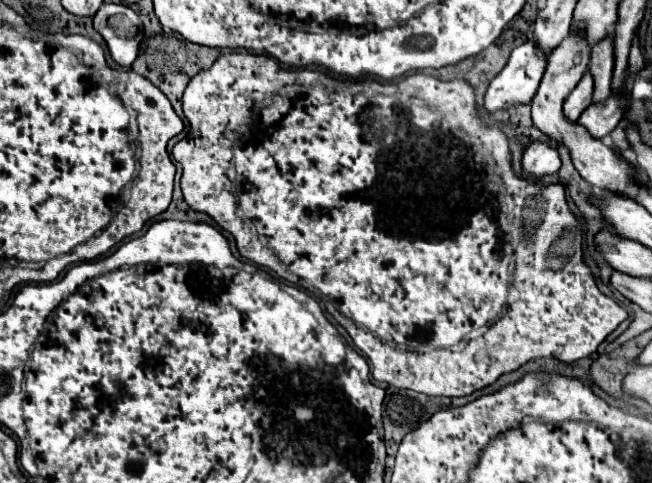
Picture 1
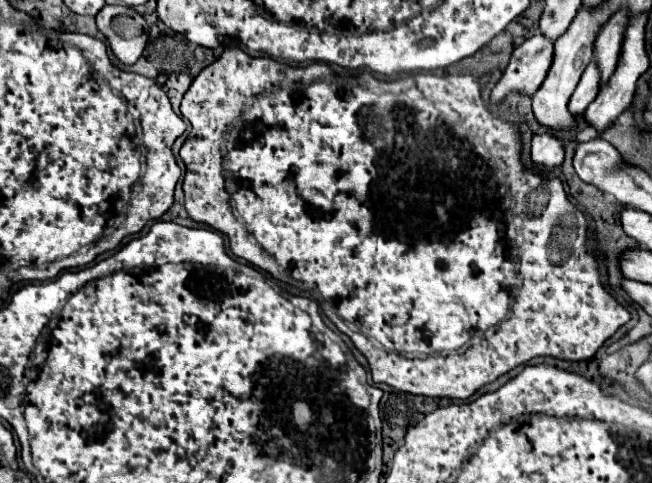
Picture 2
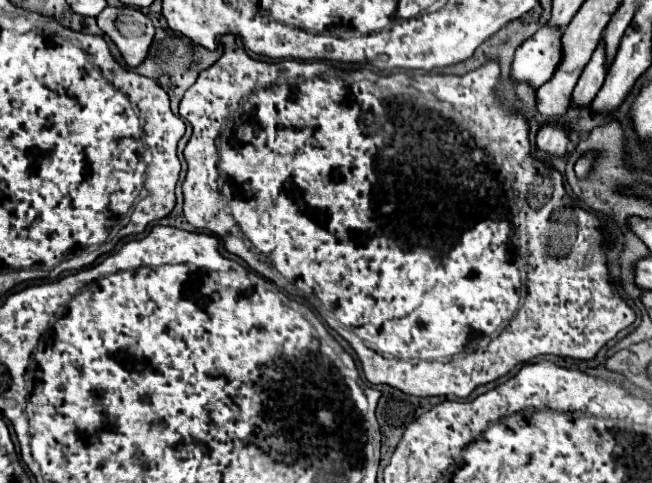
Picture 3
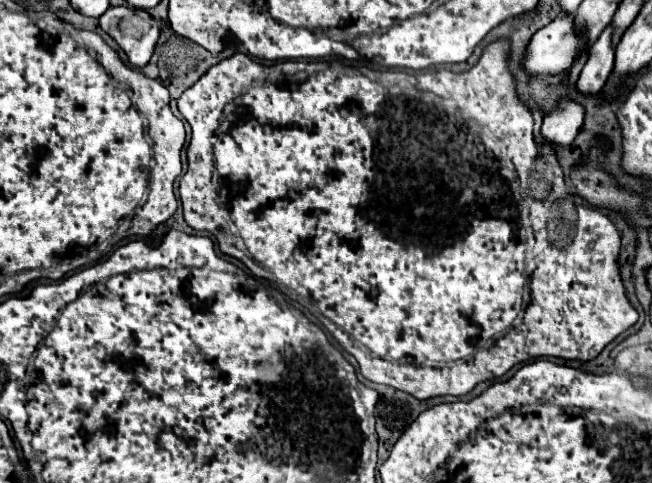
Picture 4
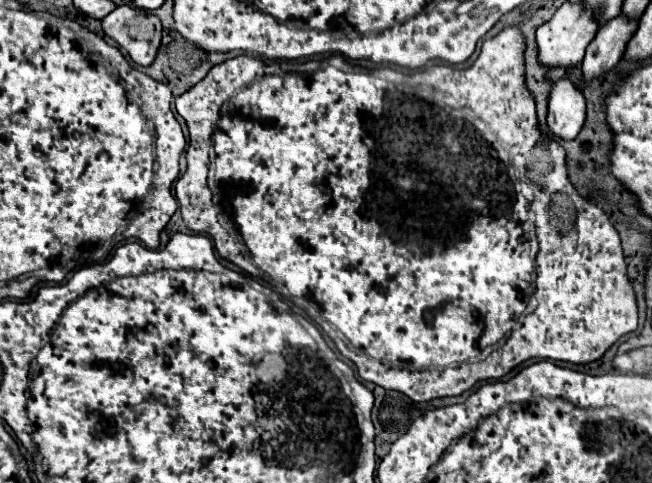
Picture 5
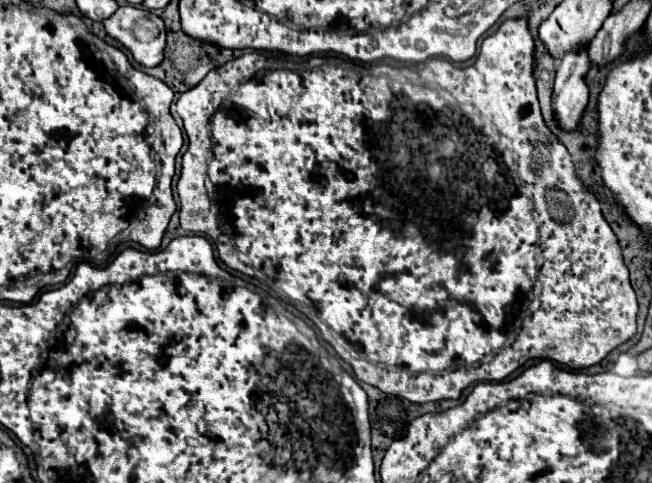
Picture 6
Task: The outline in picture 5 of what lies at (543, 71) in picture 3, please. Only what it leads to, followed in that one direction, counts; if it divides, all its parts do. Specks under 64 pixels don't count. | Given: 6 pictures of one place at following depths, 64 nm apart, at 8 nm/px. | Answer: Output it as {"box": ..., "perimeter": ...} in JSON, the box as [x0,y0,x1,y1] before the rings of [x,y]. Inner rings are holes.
{"box":[536,2,598,68],"perimeter":[[[564,2],[558,12],[552,16],[552,20],[548,20],[546,24],[542,24],[536,30],[536,46],[538,46],[538,62],[542,66],[554,68],[570,68],[572,64],[582,62],[586,46],[590,44],[590,40],[594,40],[598,32],[598,24],[594,20],[594,16],[590,12],[584,12],[582,4],[570,4]]]}

